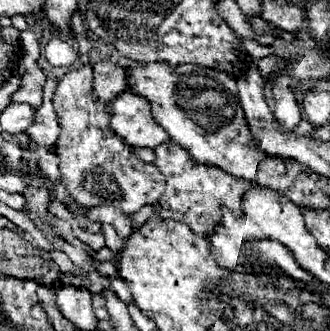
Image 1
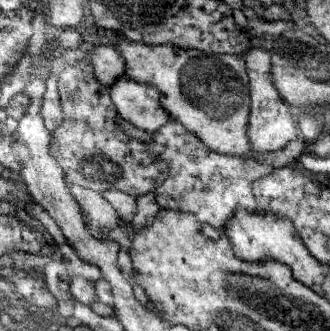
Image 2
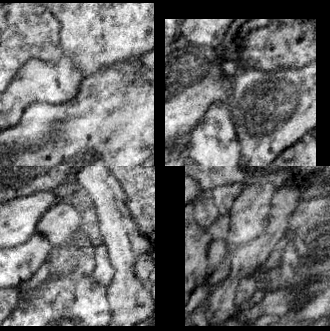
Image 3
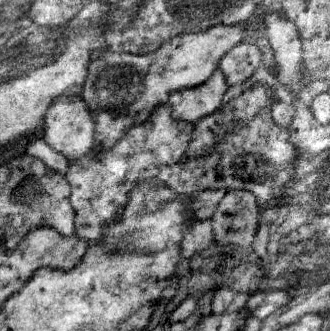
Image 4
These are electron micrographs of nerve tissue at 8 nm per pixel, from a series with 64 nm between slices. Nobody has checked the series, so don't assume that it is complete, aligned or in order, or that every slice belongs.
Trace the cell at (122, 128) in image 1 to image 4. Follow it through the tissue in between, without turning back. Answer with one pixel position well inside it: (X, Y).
(188, 106)

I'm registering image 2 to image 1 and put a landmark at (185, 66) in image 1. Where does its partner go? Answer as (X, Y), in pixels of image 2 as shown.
(192, 51)

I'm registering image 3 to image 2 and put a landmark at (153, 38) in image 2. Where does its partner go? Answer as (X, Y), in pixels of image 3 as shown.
(1, 198)

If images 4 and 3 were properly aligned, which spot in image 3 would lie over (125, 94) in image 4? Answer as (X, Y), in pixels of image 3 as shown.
(275, 113)

